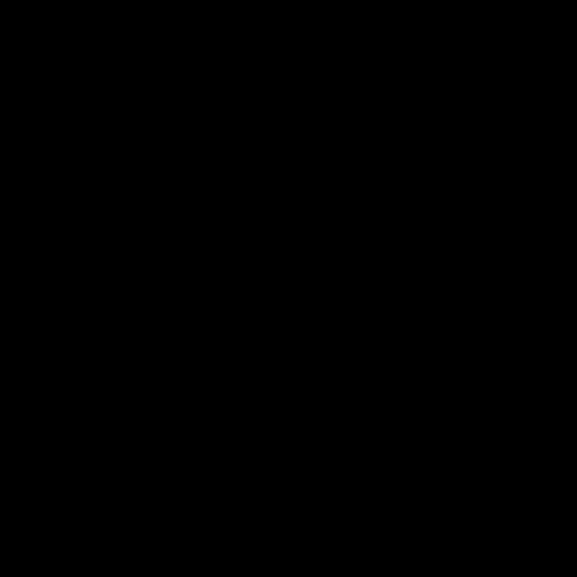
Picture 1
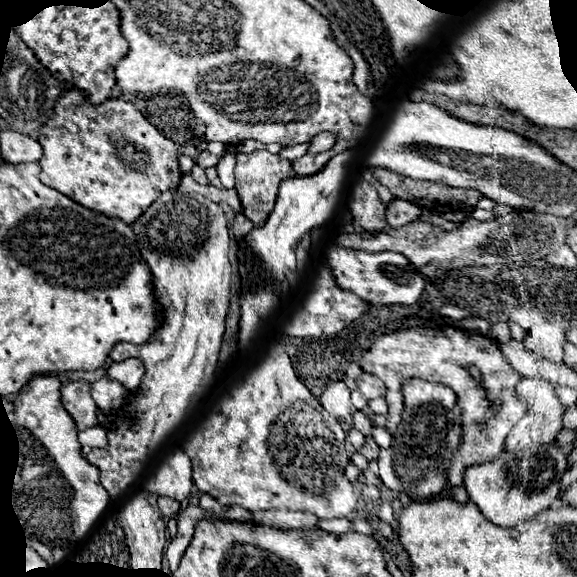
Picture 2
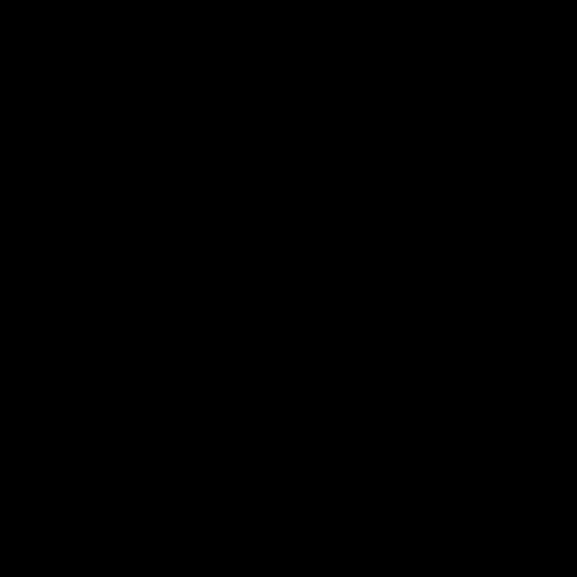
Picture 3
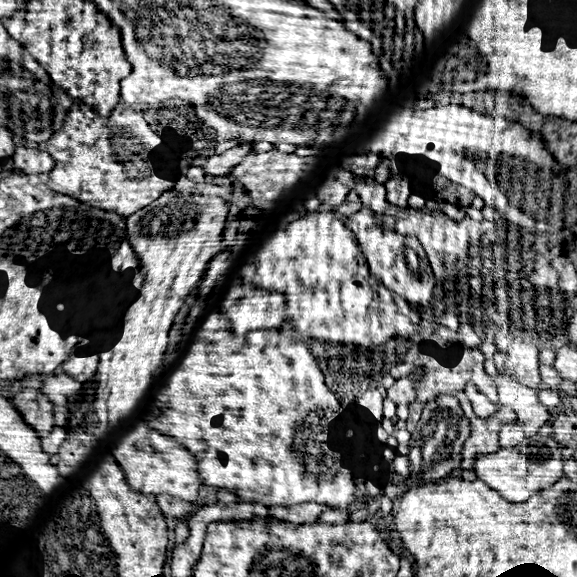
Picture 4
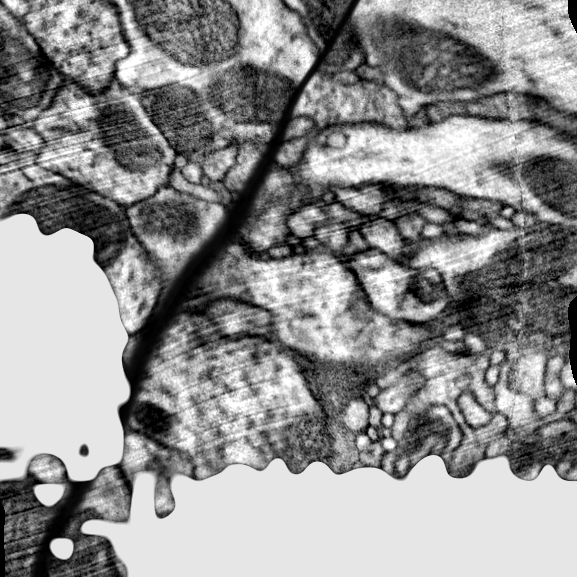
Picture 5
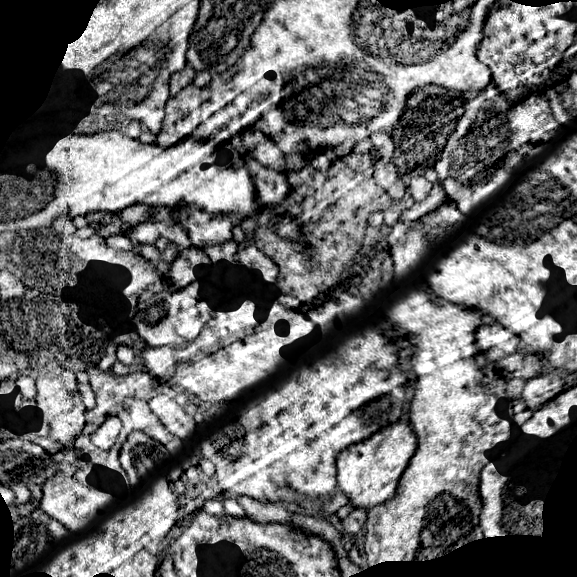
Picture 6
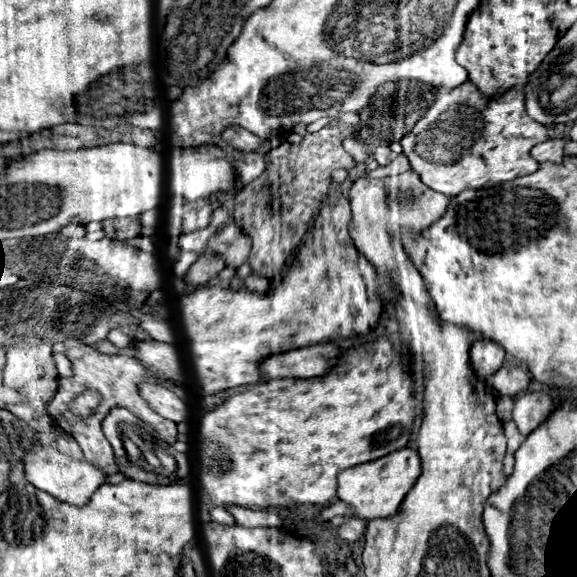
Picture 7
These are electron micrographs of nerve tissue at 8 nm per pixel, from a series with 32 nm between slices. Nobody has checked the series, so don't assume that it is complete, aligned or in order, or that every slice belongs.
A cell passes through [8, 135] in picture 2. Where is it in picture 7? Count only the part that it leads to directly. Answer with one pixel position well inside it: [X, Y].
[550, 152]

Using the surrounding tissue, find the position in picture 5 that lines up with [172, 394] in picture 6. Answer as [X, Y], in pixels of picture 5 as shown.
[400, 369]

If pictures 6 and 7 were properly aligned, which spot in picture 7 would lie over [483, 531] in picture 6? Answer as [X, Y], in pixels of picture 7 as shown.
[490, 570]

